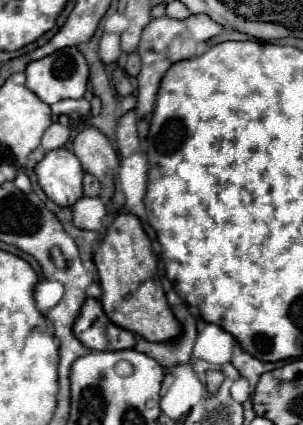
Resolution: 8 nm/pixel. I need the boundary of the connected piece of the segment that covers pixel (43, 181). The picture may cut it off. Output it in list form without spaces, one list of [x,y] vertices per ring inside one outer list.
[[[68,148],[46,152],[34,166],[34,172],[44,194],[58,206],[72,206],[78,198],[82,198],[84,170]]]

